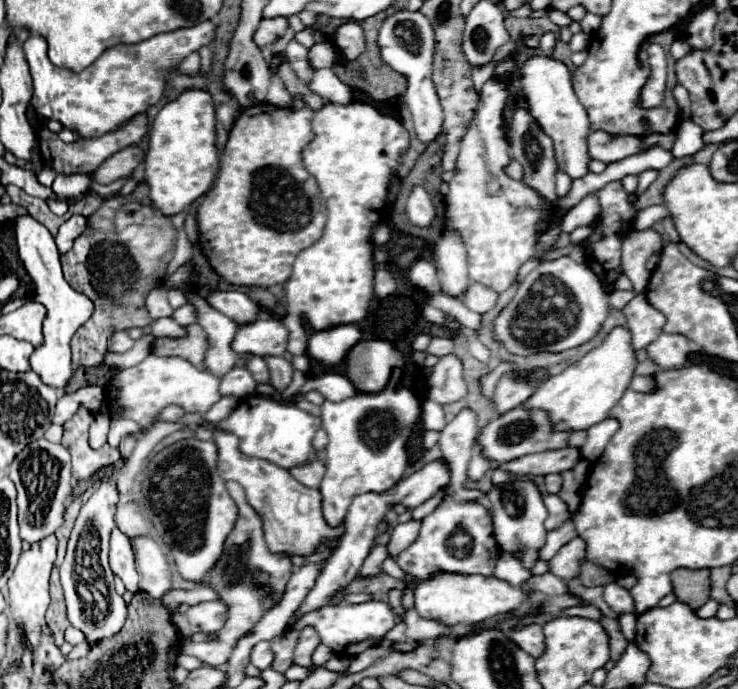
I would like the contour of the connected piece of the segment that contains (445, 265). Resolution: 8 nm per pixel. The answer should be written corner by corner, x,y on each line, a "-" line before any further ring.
442,234
436,242
436,268
442,292
450,298
458,298
470,288
466,272
466,248
456,234

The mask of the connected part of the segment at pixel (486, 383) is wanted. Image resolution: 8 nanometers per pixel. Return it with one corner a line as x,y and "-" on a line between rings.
500,364
498,368
494,368
490,374
484,374
480,376
480,392
486,400
492,400
492,394
494,394
494,388
496,388
496,382
500,380
502,374
506,374
510,370
510,364

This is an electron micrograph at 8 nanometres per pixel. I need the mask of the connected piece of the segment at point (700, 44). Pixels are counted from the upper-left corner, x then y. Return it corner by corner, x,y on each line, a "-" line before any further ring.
710,2
690,20
686,30
686,42
696,50
710,48
710,44
714,42
712,38
714,26
716,26
716,10
714,10
714,2

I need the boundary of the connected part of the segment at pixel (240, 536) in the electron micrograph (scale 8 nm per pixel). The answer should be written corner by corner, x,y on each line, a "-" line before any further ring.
226,482
226,488
230,492
230,496
234,498
234,502
240,508
240,516
238,522
232,530
232,534
226,540
226,548
224,554
220,558
220,562
216,564
216,568
212,570
208,582
210,586
218,592
218,598
224,600
230,606
228,612
228,620
226,624
214,632
214,640
208,642
188,642
182,640
180,652
182,654
190,654
196,656
200,662
210,664
210,666
220,666
226,664
234,644
264,616
264,612
268,612
282,596
284,588
286,588
286,580
290,578
292,570
292,562
286,554
272,554
266,546
264,540
264,530
262,530
262,520
258,516
258,512
254,512
254,508
250,508
250,504
246,502
246,496
242,492
242,486
238,482

